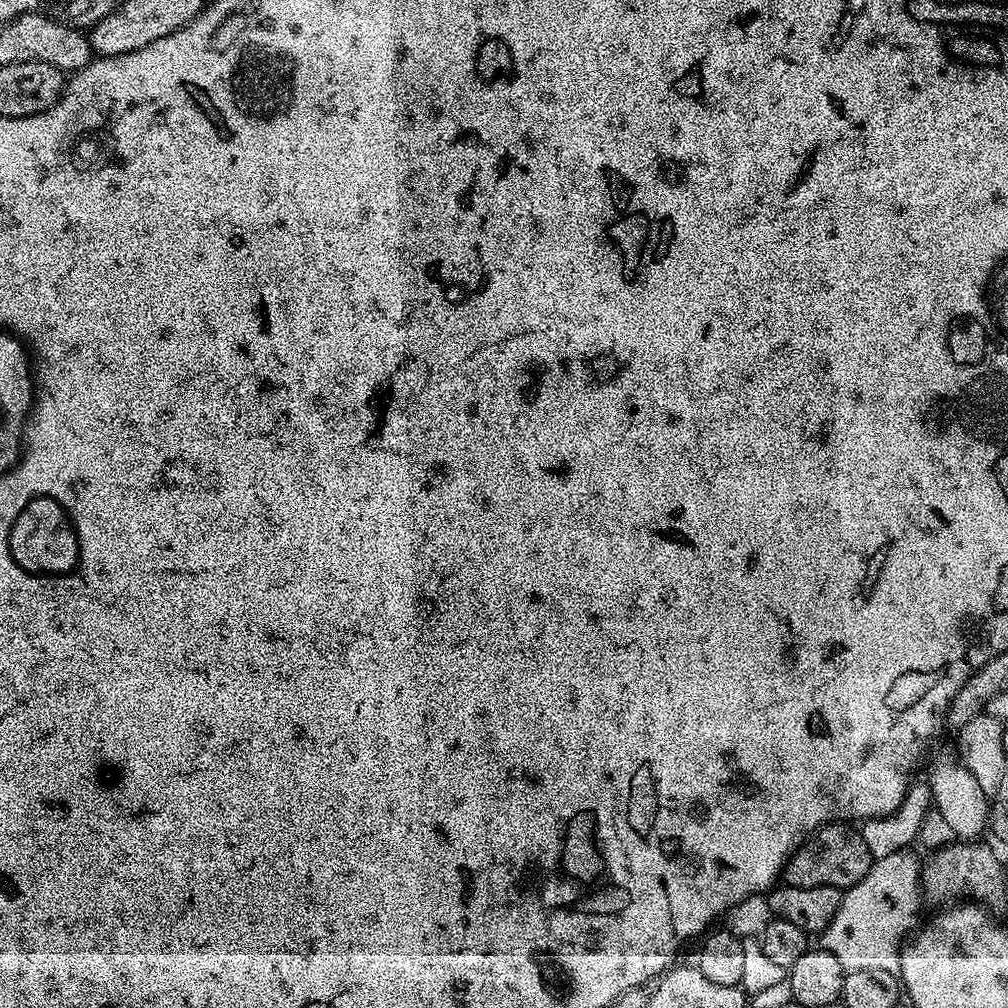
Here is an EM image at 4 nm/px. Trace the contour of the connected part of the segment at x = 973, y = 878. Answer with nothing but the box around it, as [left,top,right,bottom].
[920,842,1004,910]

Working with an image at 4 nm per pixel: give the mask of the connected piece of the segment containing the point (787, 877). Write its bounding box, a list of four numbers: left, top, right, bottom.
[782,822,874,890]

